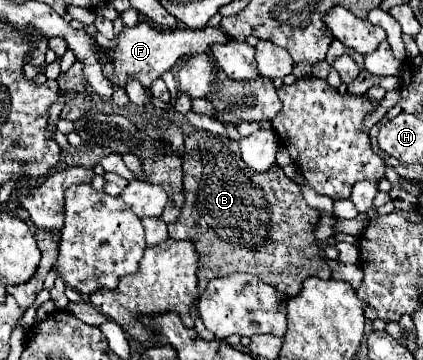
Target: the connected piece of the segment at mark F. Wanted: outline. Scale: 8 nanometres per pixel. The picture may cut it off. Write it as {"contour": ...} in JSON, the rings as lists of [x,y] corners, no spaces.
{"contour":[[[140,22],[132,28],[124,28],[122,34],[118,36],[118,46],[114,50],[102,50],[100,62],[104,64],[106,60],[114,60],[116,66],[116,84],[126,86],[130,78],[140,80],[142,84],[150,86],[154,80],[158,80],[166,70],[170,70],[180,58],[184,56],[196,56],[200,52],[206,52],[212,44],[222,44],[228,42],[226,34],[222,28],[202,28],[202,30],[190,30],[184,26],[178,26],[174,30],[158,30],[150,22]]]}

